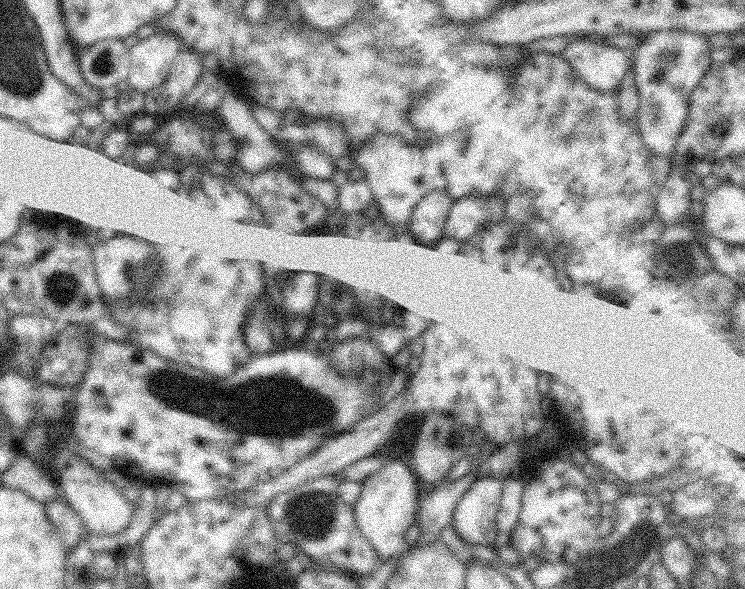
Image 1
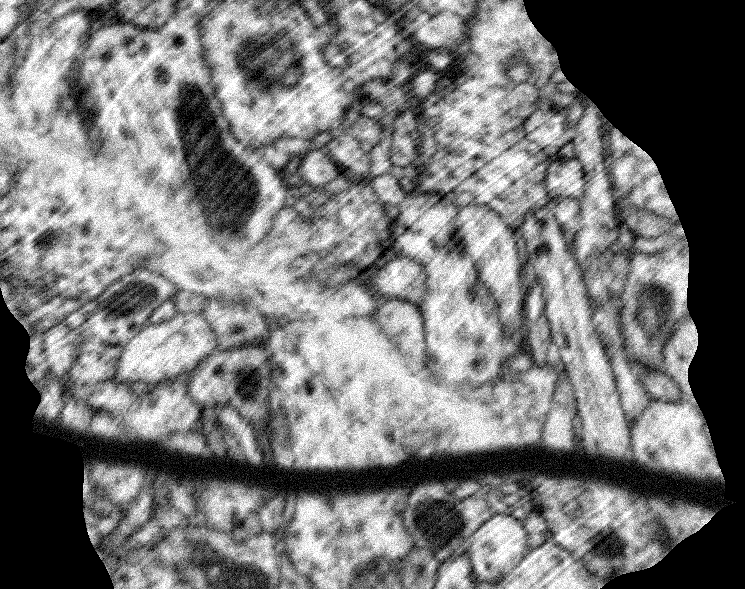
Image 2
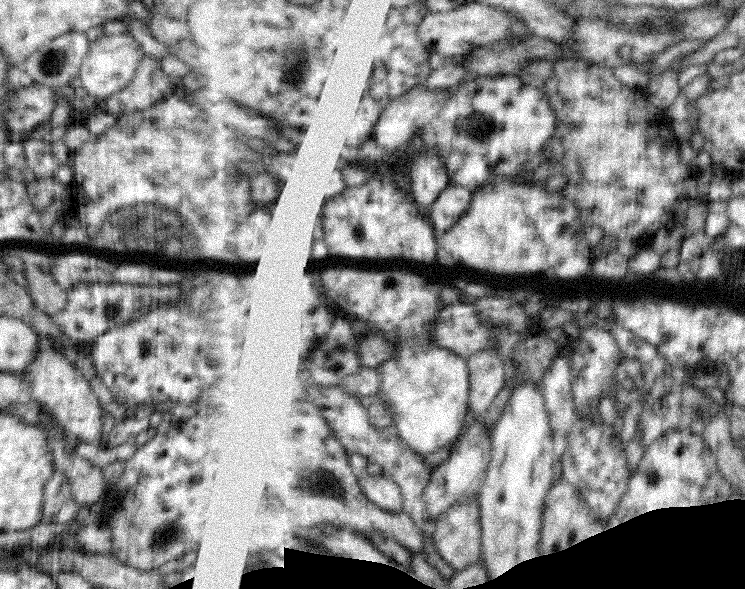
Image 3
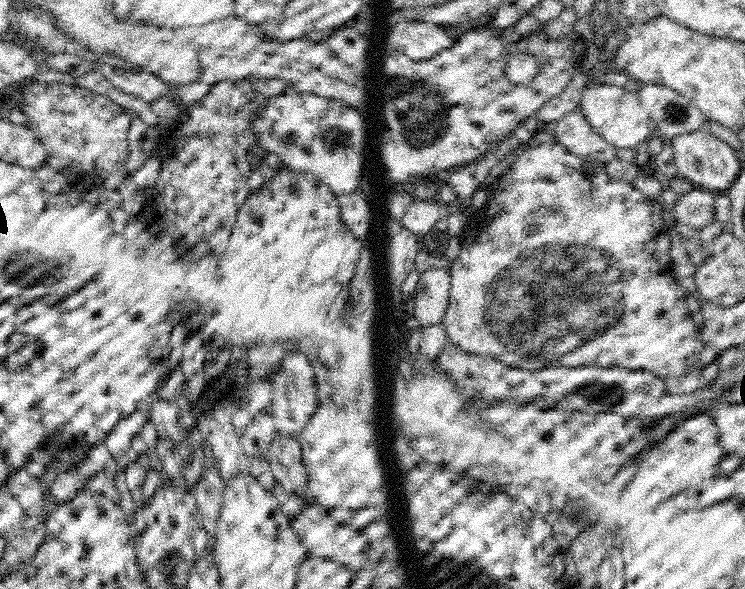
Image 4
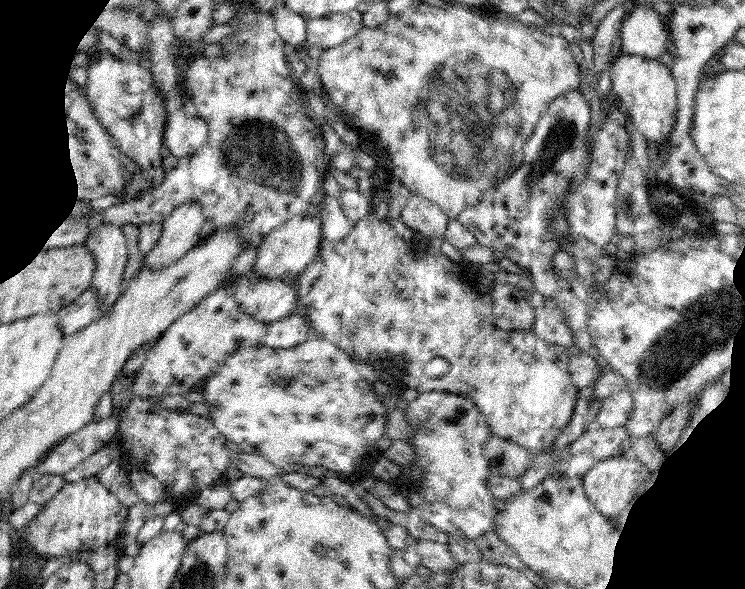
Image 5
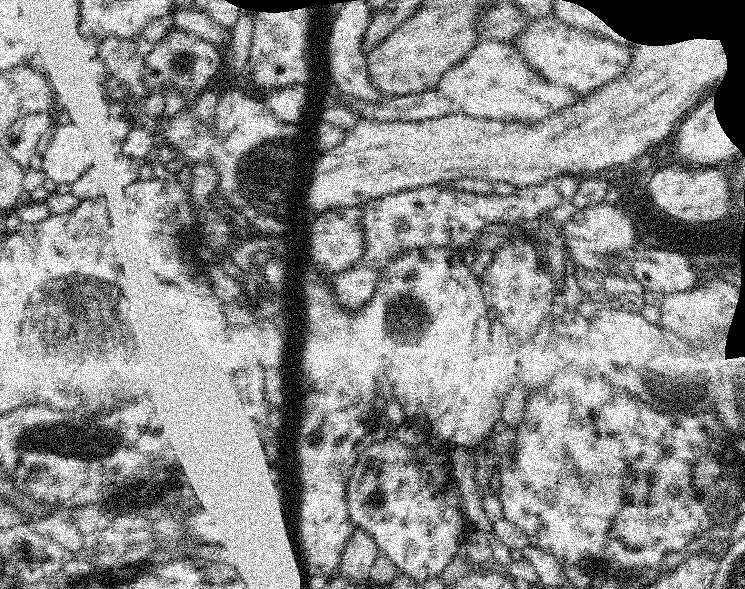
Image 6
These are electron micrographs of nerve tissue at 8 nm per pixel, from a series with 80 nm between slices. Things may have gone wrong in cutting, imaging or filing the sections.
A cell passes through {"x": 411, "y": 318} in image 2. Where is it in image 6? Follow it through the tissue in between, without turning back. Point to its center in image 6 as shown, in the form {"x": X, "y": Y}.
{"x": 356, "y": 287}

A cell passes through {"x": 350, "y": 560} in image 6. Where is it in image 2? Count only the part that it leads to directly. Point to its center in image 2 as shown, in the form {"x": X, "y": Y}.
{"x": 242, "y": 373}

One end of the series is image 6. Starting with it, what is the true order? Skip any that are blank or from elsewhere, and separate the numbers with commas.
6, 5, 4, 3, 2, 1

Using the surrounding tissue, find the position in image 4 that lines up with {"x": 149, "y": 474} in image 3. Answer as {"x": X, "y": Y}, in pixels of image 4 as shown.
{"x": 528, "y": 536}

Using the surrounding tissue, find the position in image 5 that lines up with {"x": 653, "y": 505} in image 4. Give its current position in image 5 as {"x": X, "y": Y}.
{"x": 670, "y": 140}

